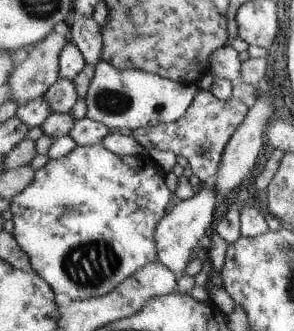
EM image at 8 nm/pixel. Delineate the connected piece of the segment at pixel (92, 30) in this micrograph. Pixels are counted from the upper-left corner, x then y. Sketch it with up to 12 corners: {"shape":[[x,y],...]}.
{"shape":[[83,17],[70,28],[69,38],[98,66],[105,34],[94,17]]}

